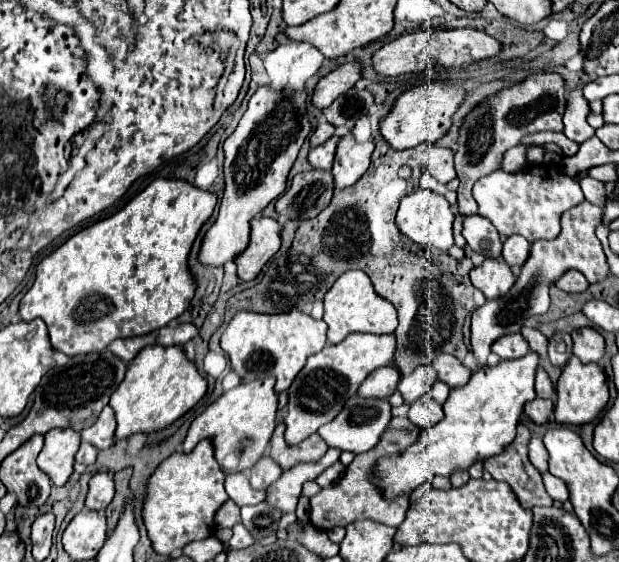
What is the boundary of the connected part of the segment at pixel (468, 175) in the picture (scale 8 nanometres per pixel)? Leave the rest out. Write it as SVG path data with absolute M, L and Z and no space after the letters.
M535 72L527 76L523 82L511 84L503 90L499 90L495 96L485 98L479 102L463 120L459 128L459 140L457 140L457 152L455 152L455 170L459 178L457 188L457 206L461 214L473 214L477 212L477 202L471 196L471 186L481 176L491 174L501 168L503 154L519 146L519 142L527 134L535 132L561 132L563 126L563 112L565 112L565 80L557 72Z

